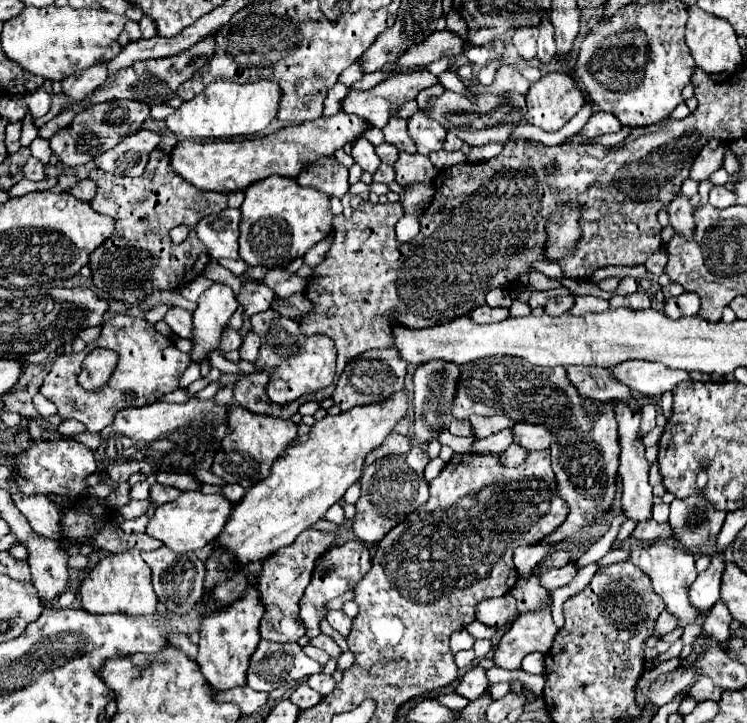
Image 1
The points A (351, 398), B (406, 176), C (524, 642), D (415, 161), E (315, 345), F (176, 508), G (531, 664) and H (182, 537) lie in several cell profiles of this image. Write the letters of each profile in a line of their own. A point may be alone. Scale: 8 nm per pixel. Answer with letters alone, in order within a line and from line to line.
A
B D
C
E
F H
G

